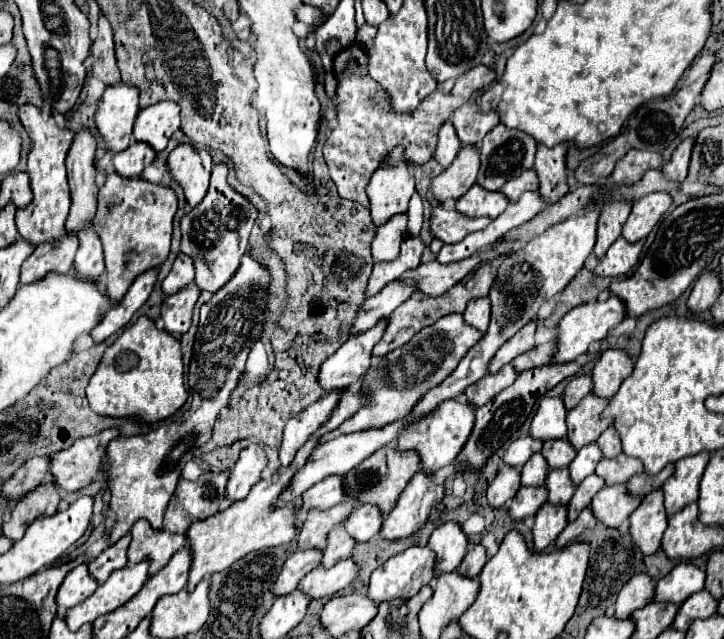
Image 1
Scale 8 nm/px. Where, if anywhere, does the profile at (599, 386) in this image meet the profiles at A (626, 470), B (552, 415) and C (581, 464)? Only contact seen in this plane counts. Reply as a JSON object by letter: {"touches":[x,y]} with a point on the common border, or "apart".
{"A":"apart","B":"apart","C":"apart"}

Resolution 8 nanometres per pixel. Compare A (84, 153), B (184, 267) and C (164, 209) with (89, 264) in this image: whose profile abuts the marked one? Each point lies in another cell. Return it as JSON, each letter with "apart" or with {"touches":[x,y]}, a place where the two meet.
{"A":{"touches":[84,226]},"B":"apart","C":{"touches":[102,248]}}

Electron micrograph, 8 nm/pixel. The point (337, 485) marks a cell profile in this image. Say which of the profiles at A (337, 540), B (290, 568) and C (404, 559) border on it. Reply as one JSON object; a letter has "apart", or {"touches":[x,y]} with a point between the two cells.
{"A":"apart","B":"apart","C":"apart"}

